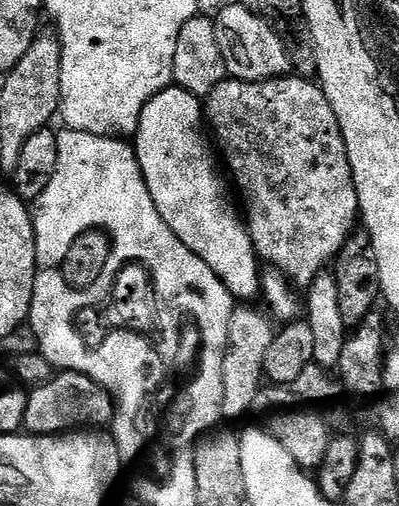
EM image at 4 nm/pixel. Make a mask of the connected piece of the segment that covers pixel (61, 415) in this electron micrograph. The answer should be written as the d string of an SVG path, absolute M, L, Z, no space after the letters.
M60 370L52 375L45 384L35 385L28 392L26 414L24 415L22 428L29 436L55 436L81 430L104 430L111 425L114 419L112 407L114 407L112 395L98 382L94 382L94 378L90 378L86 374Z

